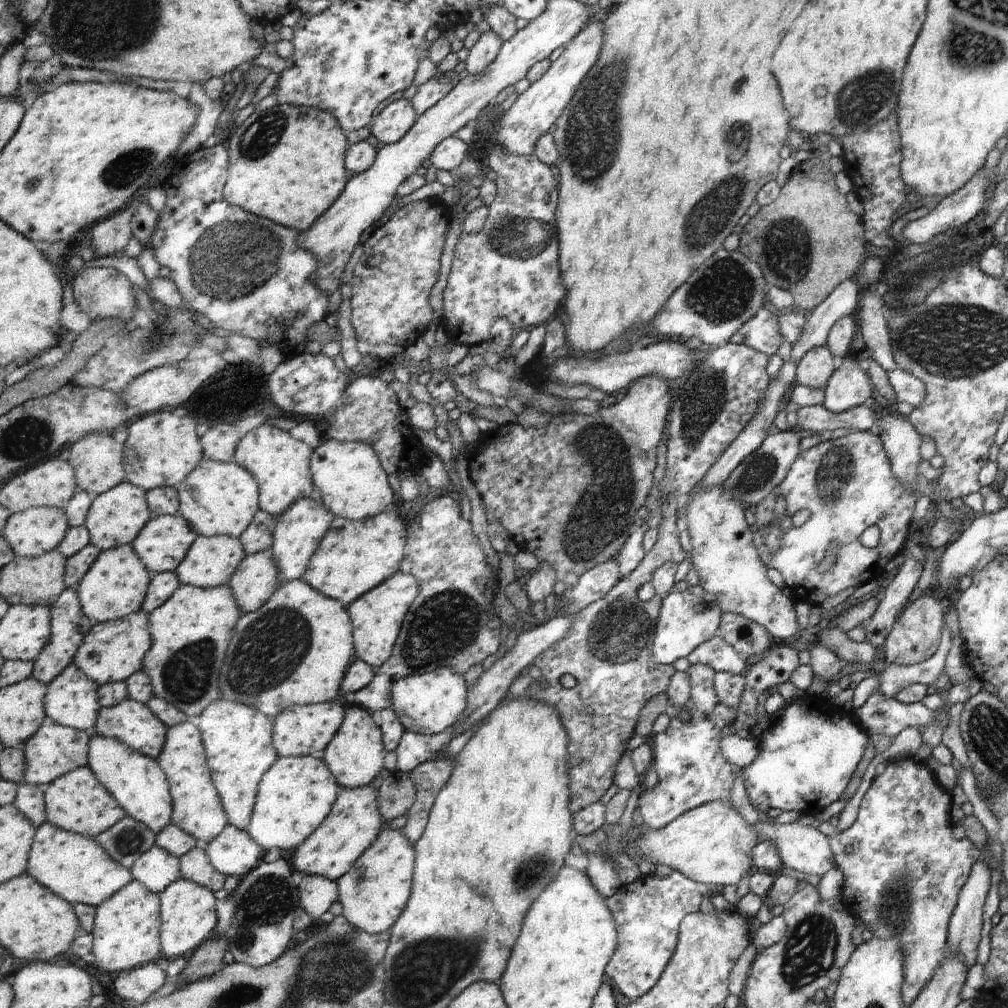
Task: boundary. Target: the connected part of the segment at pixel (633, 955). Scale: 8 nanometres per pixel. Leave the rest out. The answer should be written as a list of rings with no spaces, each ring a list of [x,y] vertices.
[[[650,869],[645,870],[636,881],[614,890],[614,895],[611,898],[606,898],[605,904],[608,904],[609,910],[613,912],[617,932],[619,932],[619,940],[617,940],[619,944],[617,944],[617,950],[613,954],[611,962],[609,962],[606,974],[616,983],[620,992],[636,1001],[647,994],[649,990],[653,990],[677,950],[679,924],[689,913],[699,911],[702,899],[701,885],[689,880],[689,877],[685,876],[683,872],[673,871],[667,877],[661,877],[654,875]]]

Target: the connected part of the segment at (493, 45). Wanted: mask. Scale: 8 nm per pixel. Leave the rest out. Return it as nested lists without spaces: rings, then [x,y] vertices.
[[[495,30],[482,33],[479,42],[472,46],[465,60],[467,74],[483,74],[499,56],[503,43],[503,38]]]

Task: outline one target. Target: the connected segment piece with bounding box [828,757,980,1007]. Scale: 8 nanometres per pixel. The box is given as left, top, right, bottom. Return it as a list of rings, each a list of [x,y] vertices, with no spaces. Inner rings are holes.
[[[913,757],[903,758],[903,760],[889,760],[889,762],[885,764],[883,772],[871,780],[869,788],[867,788],[865,794],[863,794],[859,802],[855,822],[853,822],[847,830],[828,837],[829,848],[831,848],[831,854],[833,854],[833,866],[843,874],[843,885],[841,886],[838,901],[840,905],[843,906],[844,911],[851,914],[857,921],[861,920],[863,924],[868,924],[869,931],[873,934],[873,938],[888,938],[891,936],[899,942],[899,948],[901,948],[901,954],[903,954],[903,982],[901,982],[900,990],[903,1007],[909,1006],[909,1004],[917,998],[917,994],[921,992],[921,988],[923,988],[925,984],[929,982],[929,978],[933,976],[935,968],[941,966],[941,962],[946,958],[948,920],[953,908],[955,908],[957,894],[959,894],[959,890],[965,880],[967,880],[971,864],[979,858],[980,854],[977,847],[967,839],[953,838],[952,829],[954,826],[949,815],[951,804],[952,799],[950,793],[934,780],[934,777],[925,764],[916,762]],[[847,844],[849,844],[849,848],[851,848],[851,854],[845,854],[845,846],[847,846]]]

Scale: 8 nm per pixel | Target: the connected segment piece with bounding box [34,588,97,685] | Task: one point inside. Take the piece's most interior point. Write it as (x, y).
(70, 625)

